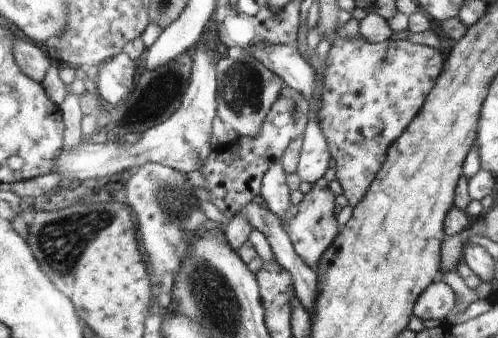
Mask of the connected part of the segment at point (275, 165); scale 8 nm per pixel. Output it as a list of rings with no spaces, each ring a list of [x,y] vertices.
[[[280,160],[273,161],[263,175],[261,192],[259,193],[268,209],[275,213],[283,222],[292,217],[286,215],[292,204],[290,203],[290,189],[286,181],[287,175]]]

